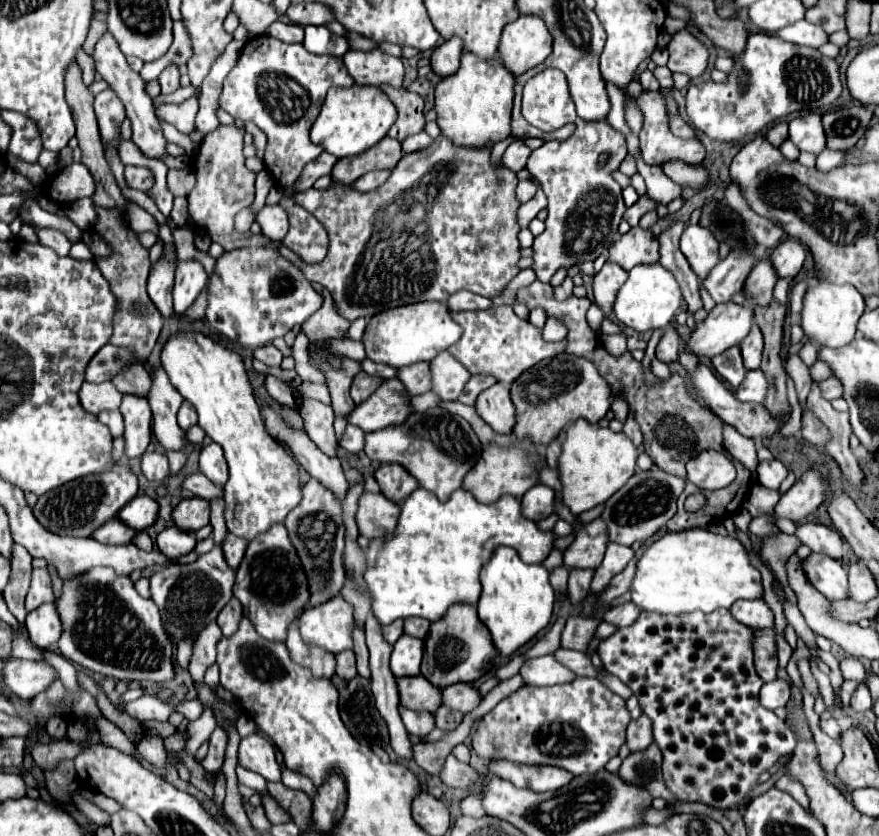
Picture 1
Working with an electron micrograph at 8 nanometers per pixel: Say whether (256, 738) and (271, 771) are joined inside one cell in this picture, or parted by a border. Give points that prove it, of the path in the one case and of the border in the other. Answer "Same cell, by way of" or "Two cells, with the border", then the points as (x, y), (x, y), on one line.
Same cell, by way of (267, 771)

